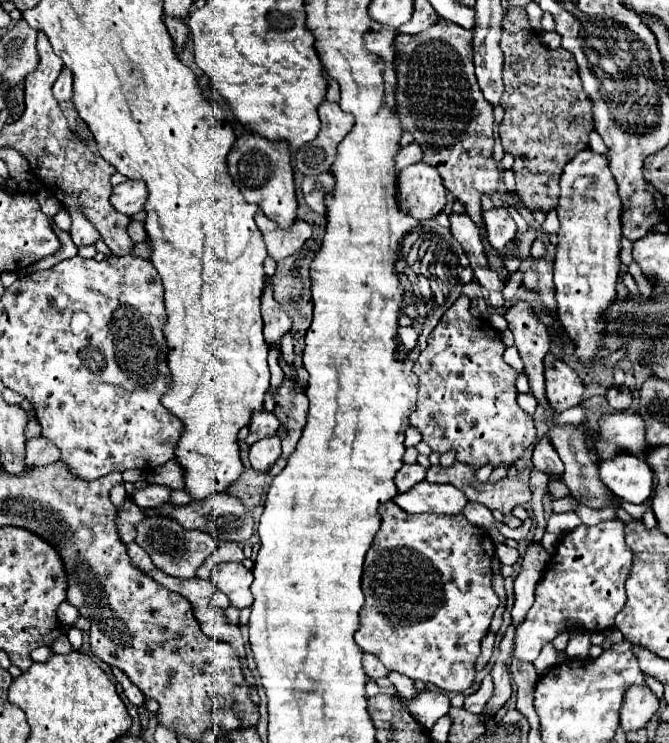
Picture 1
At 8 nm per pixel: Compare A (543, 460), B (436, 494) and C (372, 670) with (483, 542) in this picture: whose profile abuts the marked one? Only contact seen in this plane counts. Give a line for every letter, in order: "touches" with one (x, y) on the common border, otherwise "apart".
A: apart
B: touches (424, 512)
C: touches (378, 659)

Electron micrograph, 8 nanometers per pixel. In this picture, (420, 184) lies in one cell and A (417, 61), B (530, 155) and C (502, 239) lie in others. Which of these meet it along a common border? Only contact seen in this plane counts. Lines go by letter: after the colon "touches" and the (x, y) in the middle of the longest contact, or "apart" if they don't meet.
A: touches (438, 173)
B: apart
C: apart

